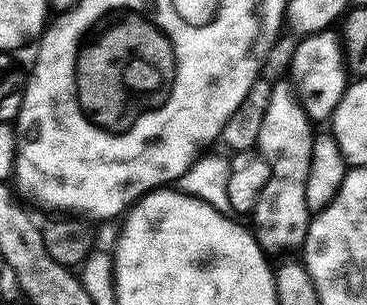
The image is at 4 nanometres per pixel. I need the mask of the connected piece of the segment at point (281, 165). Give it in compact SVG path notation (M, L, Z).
M276 81L271 87L269 108L265 111L265 120L261 123L261 136L257 147L259 153L271 164L271 175L253 211L253 219L255 218L253 233L264 251L283 250L286 246L299 248L302 247L304 240L307 238L309 211L305 204L305 180L309 176L309 160L313 152L314 139L313 123L305 112L302 103L299 102L295 86L290 81Z

